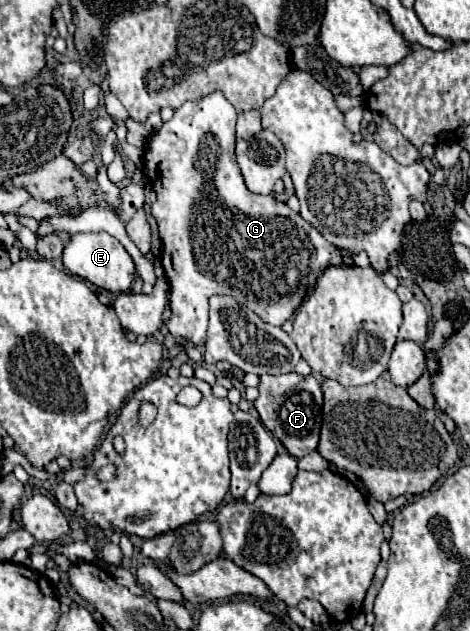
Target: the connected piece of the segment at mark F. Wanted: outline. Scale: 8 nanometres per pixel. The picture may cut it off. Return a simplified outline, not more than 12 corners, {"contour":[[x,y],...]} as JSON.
{"contour":[[260,376],[264,426],[302,458],[322,426],[320,382]]}

